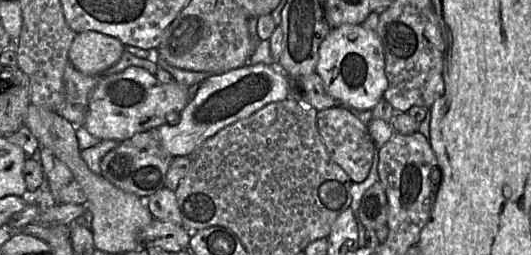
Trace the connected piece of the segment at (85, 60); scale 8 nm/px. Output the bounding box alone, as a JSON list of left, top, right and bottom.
[68,30,125,76]

